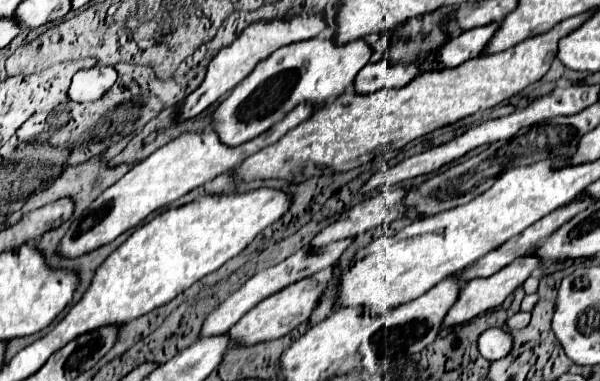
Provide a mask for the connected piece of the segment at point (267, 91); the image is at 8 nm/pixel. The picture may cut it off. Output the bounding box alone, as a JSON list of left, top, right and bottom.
[214,35,372,147]

